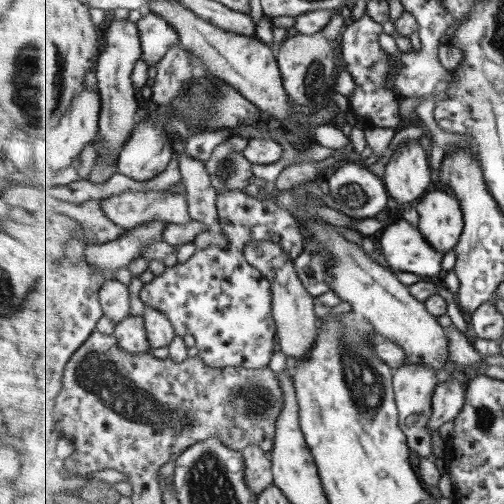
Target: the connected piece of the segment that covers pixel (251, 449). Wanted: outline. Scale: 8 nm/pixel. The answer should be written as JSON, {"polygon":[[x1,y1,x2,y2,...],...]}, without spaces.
{"polygon":[[250,444,241,453,246,460,247,485,259,496,274,482,270,455,259,444]]}

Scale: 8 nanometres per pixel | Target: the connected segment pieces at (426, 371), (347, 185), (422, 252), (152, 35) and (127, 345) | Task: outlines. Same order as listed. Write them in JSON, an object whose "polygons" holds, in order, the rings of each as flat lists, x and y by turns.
{"polygons":[[[409,363,395,370,394,390,399,409,399,425,407,433,408,444,420,458,430,458,433,454,433,431,430,428,434,415,434,394,439,385,439,376,435,368]],[[349,162,340,169,333,171,325,179,327,193,334,199,335,208,345,214,349,220,367,220,377,216,387,204,389,204,390,193,386,187,384,178,379,177,367,166,359,162]],[[401,218,387,226,379,235,383,256,393,271,412,273,420,279,441,280,444,275,443,258,445,254,435,249,419,227]],[[144,12,137,26,142,41,142,58,149,66,156,66,171,46,181,46,179,32,159,14]],[[133,314,127,316,114,327,113,334,118,343,131,353,151,352,151,342,149,342,149,336,147,336,143,314,140,316,133,316]]]}

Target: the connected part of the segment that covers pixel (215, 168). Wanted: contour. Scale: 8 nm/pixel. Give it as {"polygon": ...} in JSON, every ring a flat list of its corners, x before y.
{"polygon":[[228,142,219,144,205,165,218,193,225,189,252,188,254,175,251,162,245,158,243,151,235,151]]}

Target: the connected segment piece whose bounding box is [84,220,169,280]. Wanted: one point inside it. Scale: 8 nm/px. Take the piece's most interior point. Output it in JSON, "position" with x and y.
{"position":[109,257]}

